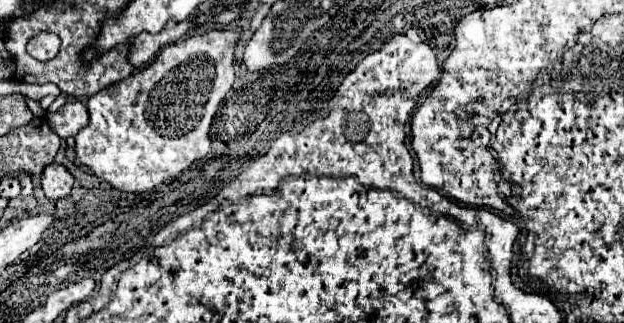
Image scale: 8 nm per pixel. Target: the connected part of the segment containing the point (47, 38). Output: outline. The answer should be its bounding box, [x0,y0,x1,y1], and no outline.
[27,32,61,60]

